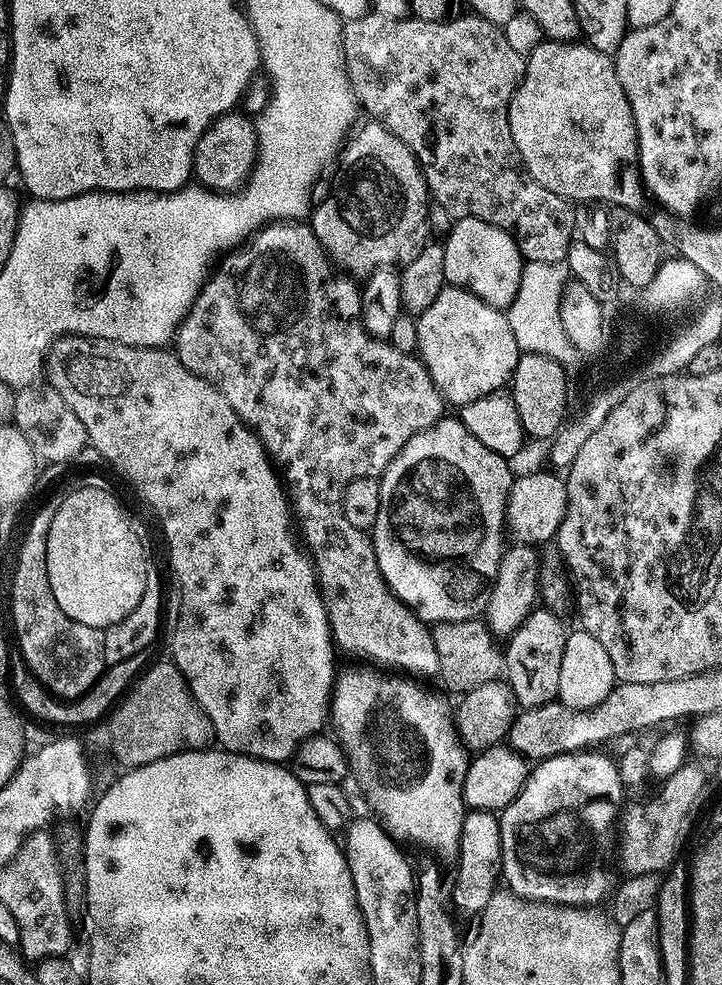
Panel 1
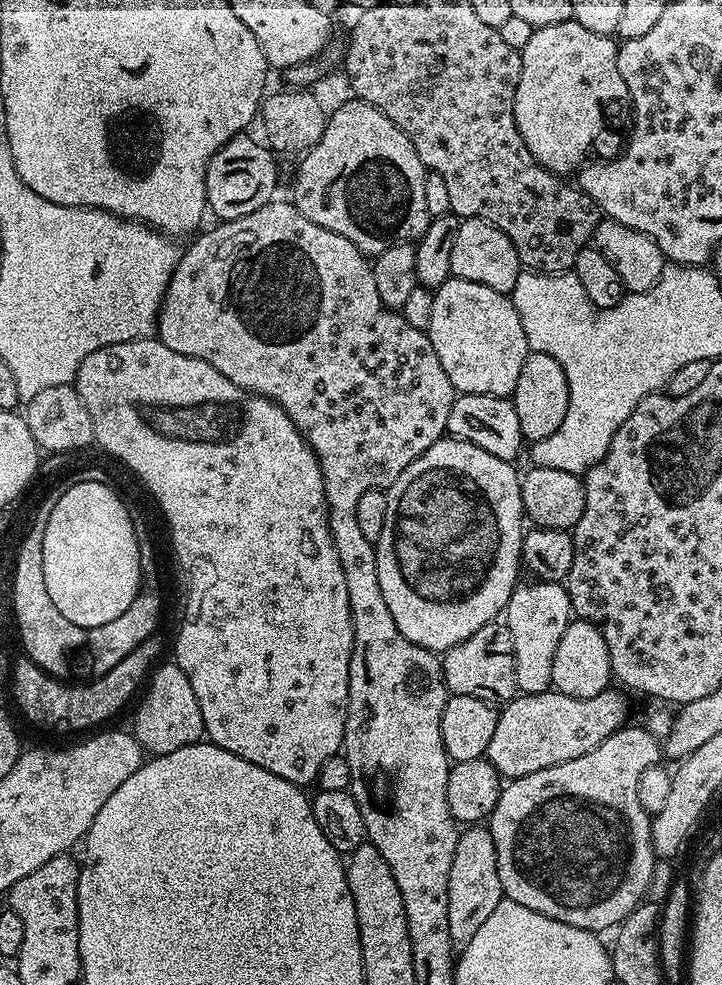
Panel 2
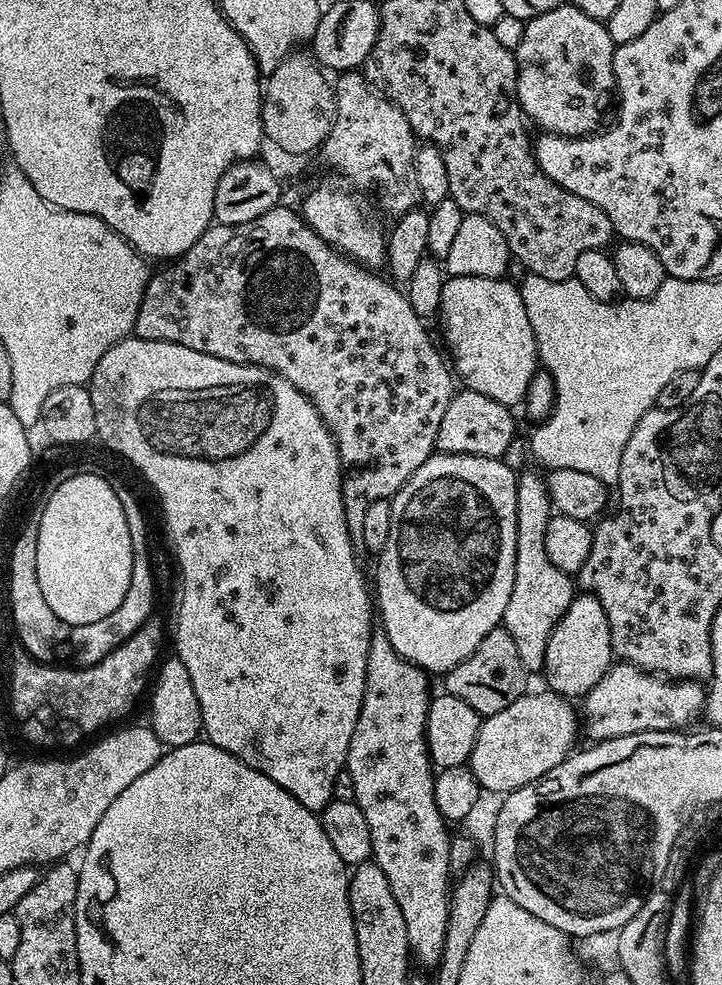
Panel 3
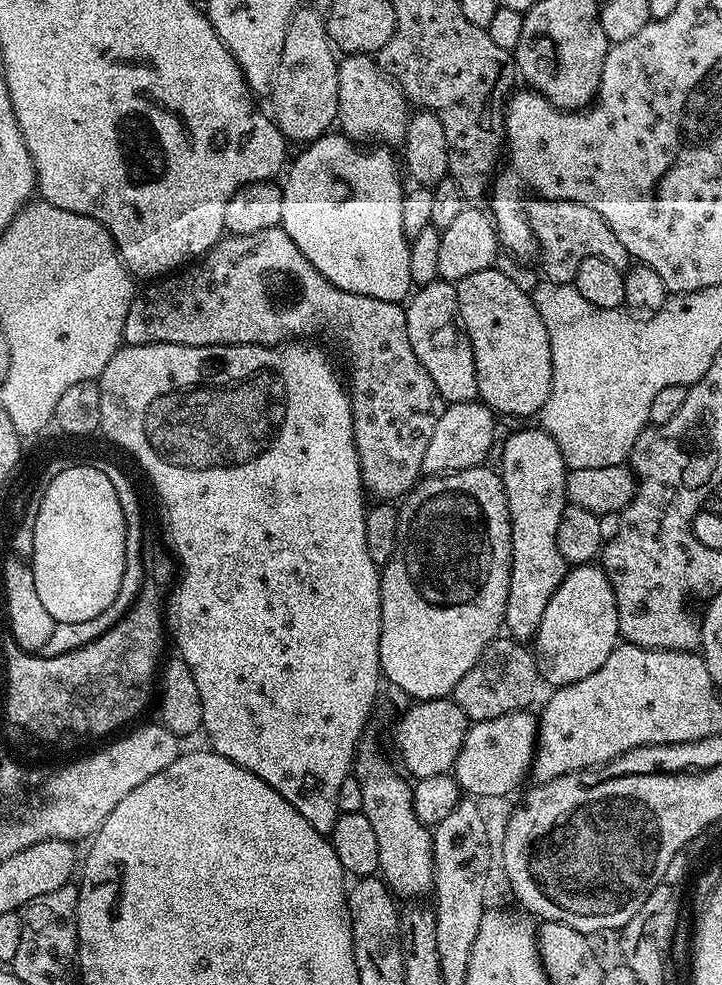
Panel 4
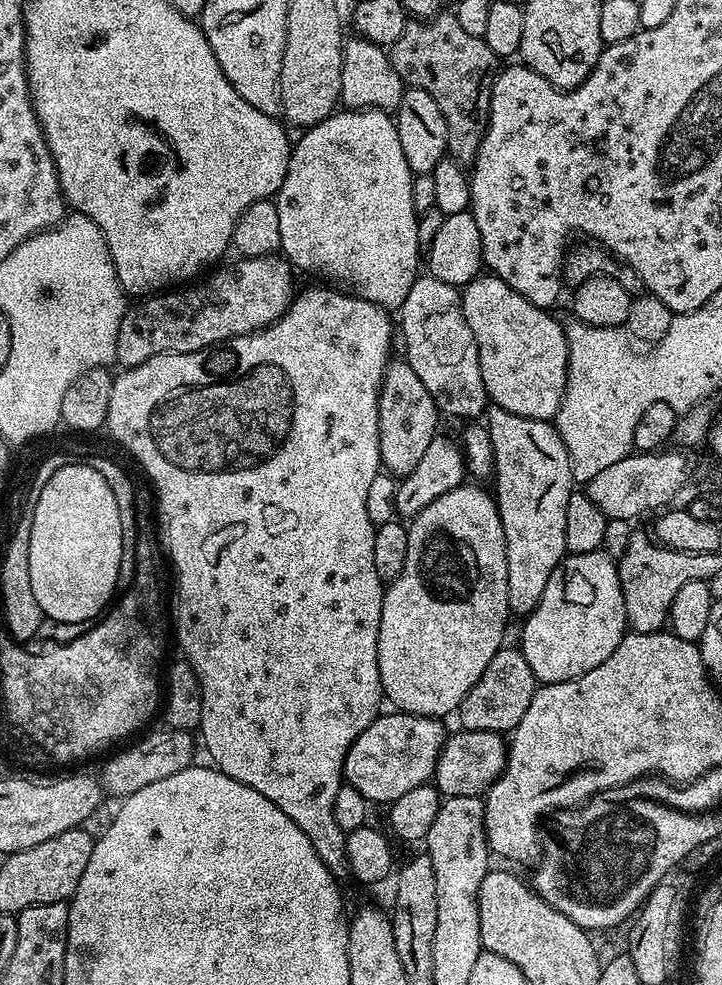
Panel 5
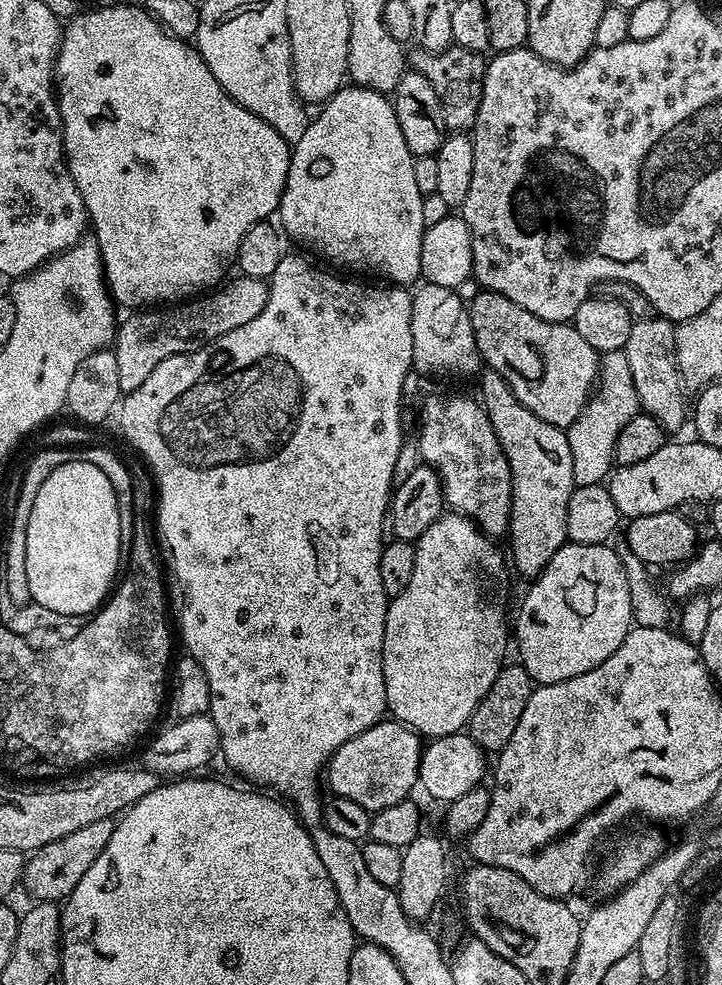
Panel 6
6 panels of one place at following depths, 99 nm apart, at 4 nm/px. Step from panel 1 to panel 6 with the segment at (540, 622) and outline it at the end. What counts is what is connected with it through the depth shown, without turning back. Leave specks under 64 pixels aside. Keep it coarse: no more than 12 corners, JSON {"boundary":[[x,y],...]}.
{"boundary":[[496,372],[478,399],[512,471],[506,540],[535,578],[568,540],[568,433]]}

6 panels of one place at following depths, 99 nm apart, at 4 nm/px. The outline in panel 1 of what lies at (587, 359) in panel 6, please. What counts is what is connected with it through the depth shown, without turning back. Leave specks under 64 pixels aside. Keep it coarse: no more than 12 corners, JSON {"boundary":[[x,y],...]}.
{"boundary":[[445,286],[419,313],[418,355],[449,405],[511,381],[507,315]]}

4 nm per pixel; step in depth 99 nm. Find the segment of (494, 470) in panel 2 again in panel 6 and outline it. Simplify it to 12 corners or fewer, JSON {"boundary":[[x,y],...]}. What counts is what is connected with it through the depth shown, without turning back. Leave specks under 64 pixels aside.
{"boundary":[[440,515],[386,614],[391,719],[467,725],[505,663],[509,569]]}

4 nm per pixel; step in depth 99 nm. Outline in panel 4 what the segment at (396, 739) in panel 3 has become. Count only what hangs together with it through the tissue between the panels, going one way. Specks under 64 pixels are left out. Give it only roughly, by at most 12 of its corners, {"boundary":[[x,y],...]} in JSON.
{"boundary":[[357,755],[360,811],[378,838],[379,875],[397,897],[427,897],[432,834],[413,785]]}

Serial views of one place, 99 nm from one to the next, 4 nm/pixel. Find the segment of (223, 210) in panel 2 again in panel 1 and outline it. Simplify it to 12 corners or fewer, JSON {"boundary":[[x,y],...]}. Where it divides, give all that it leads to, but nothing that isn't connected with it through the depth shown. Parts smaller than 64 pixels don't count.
{"boundary":[[243,111],[208,128],[192,159],[195,179],[235,193],[252,176],[260,141]]}

